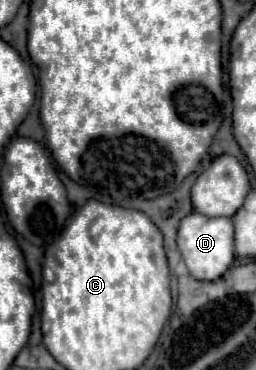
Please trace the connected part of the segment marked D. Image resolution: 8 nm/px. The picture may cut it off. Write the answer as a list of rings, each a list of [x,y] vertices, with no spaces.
[[[193,211],[179,225],[177,247],[189,273],[195,279],[201,279],[201,281],[219,279],[227,271],[227,267],[233,263],[233,223],[229,217],[211,219]]]

